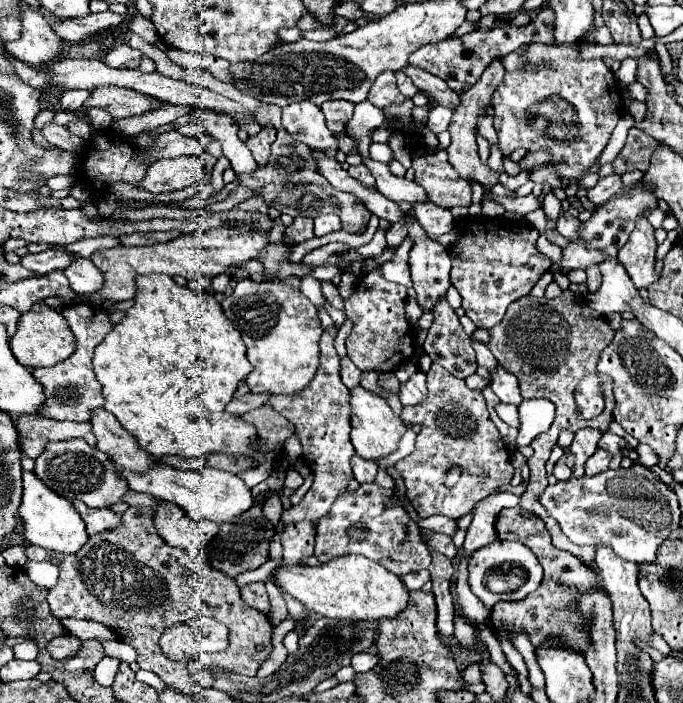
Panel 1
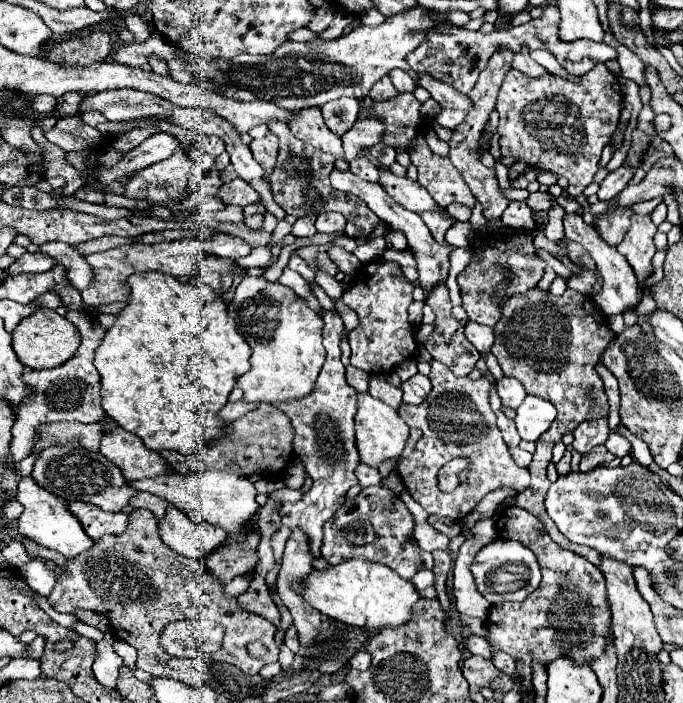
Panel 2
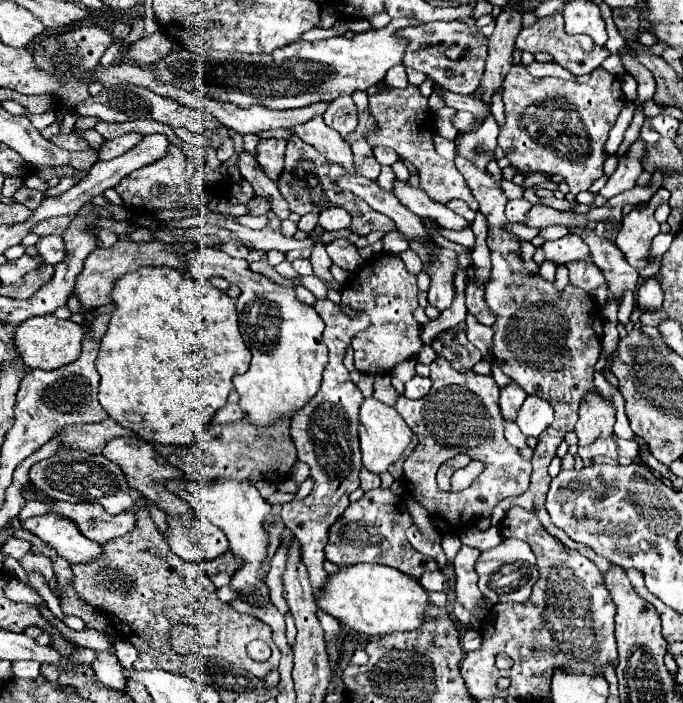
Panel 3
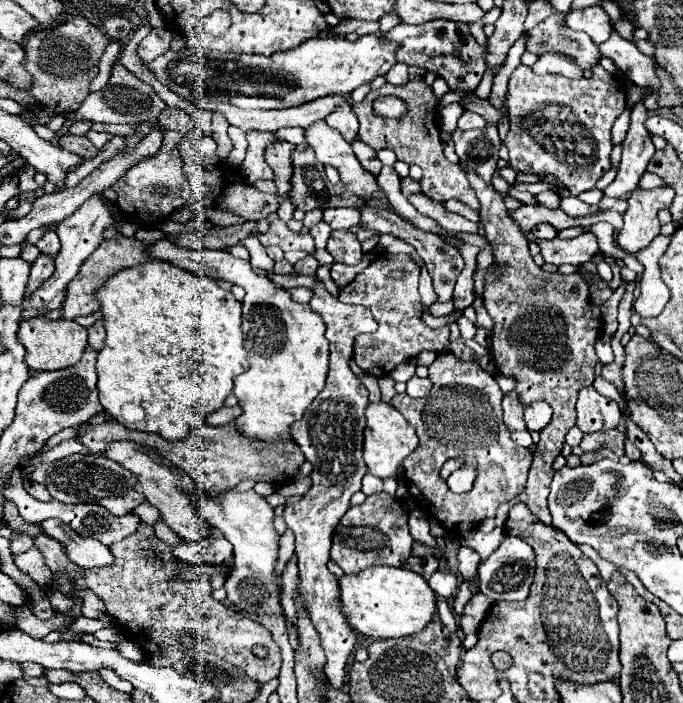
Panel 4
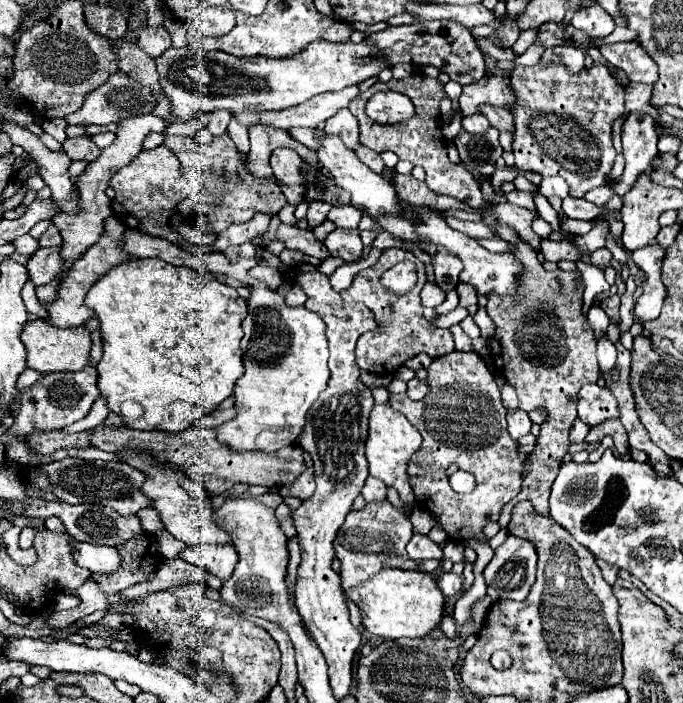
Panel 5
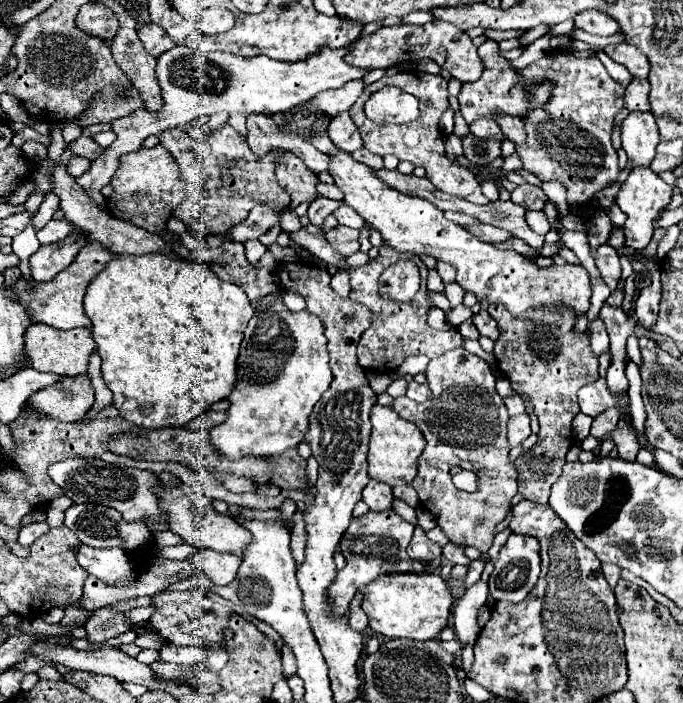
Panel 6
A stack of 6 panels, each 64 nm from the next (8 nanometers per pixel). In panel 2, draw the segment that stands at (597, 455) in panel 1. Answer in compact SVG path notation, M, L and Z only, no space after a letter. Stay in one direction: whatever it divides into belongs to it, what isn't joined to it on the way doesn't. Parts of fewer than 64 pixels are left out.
M600 444L600 446L592 448L590 452L582 454L580 470L588 472L588 470L592 470L592 468L596 468L596 466L604 464L604 462L610 462L610 460L614 460L614 454L612 454L612 452L610 452L610 450L608 450L604 444Z

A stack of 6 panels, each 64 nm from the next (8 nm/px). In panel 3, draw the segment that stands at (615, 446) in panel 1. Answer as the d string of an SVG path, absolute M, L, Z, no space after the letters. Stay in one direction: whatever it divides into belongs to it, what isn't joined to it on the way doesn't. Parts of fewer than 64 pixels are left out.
M618 440L618 448L620 448L622 458L638 460L638 444L634 440Z

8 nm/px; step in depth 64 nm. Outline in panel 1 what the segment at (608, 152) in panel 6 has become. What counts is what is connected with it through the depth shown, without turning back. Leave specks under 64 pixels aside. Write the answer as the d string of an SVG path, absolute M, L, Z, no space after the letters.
M557 42L554 46L532 44L526 48L524 56L536 66L536 72L526 72L522 68L506 72L502 84L492 96L494 128L500 140L500 152L510 156L518 148L528 152L546 150L558 160L554 162L554 168L560 178L568 180L566 196L576 196L580 190L580 178L584 178L596 164L622 116L620 84L602 60L575 60L578 42Z

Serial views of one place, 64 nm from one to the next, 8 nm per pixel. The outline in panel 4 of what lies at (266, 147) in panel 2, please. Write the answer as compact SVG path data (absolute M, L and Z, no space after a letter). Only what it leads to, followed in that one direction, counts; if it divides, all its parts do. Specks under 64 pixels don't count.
M278 142L266 150L266 160L274 170L274 184L282 198L290 198L292 190L292 172L294 172L292 152L294 144L290 142Z

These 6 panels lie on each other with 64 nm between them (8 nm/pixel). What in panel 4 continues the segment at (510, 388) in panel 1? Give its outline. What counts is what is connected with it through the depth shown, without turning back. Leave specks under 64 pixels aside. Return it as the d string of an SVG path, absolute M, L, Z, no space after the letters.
M516 392L504 396L504 400L502 400L502 408L504 408L504 424L508 426L510 432L526 430L526 422L524 422L524 408L520 406Z

